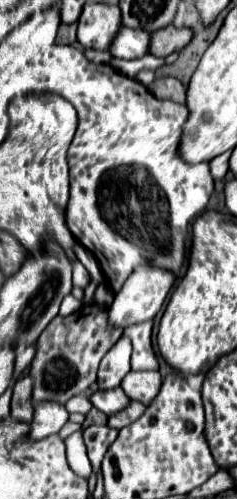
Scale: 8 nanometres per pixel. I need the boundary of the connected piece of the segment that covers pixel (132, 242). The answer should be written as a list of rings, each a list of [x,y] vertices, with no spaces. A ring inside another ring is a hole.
[[[71,46],[47,48],[27,70],[17,74],[17,94],[39,90],[57,92],[77,108],[79,126],[69,146],[71,192],[65,218],[73,238],[97,254],[107,284],[117,292],[129,274],[145,262],[177,274],[185,258],[189,224],[205,210],[215,184],[209,162],[189,164],[179,156],[179,138],[189,118],[189,108],[171,100],[157,100],[141,82],[119,74],[109,64],[87,60],[85,54]]]

